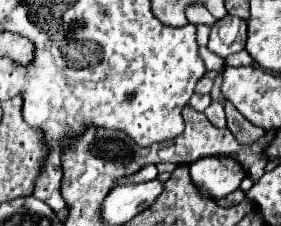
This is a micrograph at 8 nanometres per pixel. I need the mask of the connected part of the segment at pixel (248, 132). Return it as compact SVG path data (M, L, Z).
M228 101L224 103L224 110L227 119L227 129L235 135L235 139L243 145L251 145L255 143L259 137L265 135L265 131L261 131L259 127L251 125L237 109Z

